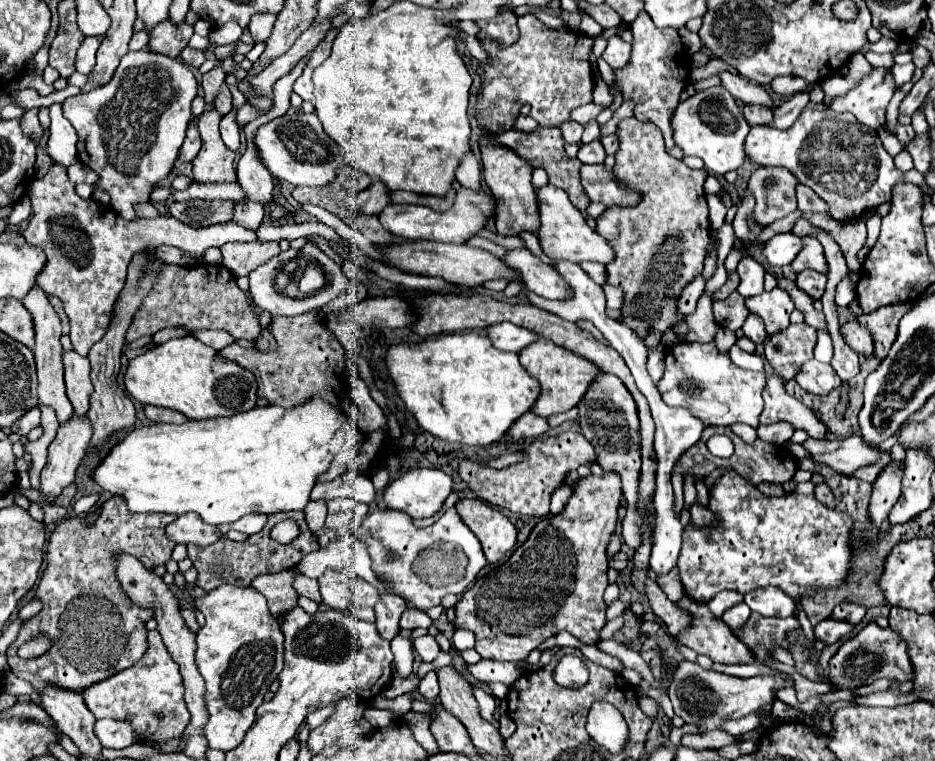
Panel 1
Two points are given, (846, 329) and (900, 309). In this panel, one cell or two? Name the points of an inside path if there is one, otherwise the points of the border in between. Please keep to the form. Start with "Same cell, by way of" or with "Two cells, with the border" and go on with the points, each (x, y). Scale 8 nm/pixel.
Two cells, with the border (857, 319), (859, 321), (859, 324), (863, 328), (866, 328), (873, 337), (874, 355)

